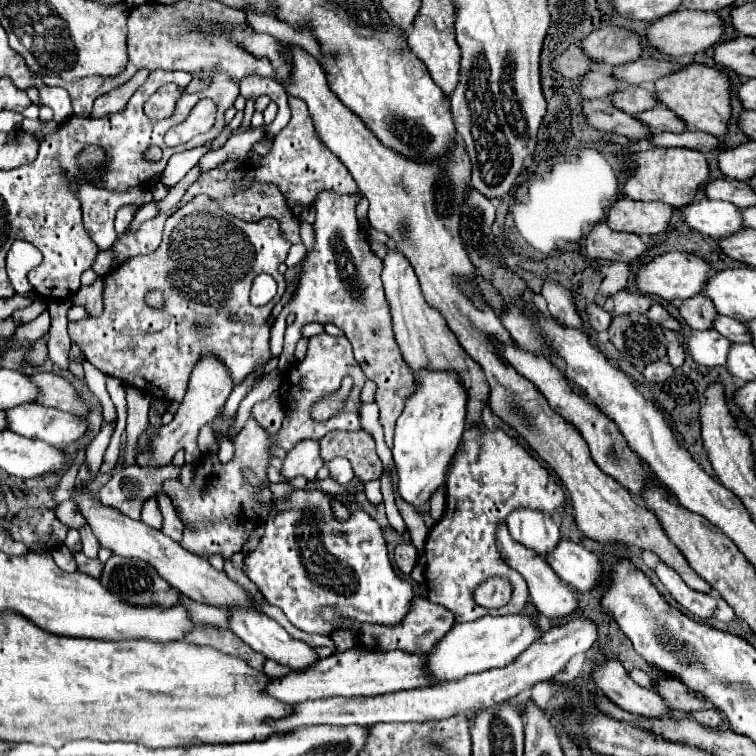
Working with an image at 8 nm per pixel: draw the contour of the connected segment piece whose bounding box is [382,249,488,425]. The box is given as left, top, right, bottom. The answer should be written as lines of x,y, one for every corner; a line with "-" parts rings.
390,249
388,257
384,257
384,271
382,271
382,281
384,281
384,289
386,289
386,299
390,303
390,313
392,313
392,323
394,323
394,333
396,333
396,341
402,349
404,361
410,365
412,371
418,369
454,369
460,373
460,379
468,391
468,415
466,421
468,423
482,423
482,407
488,401
488,385
484,379
484,373
480,369
480,365
470,359
470,355
460,347
458,339
454,337
454,333
448,329
444,317
430,307
420,291
420,283
418,277
412,269
412,265
408,263
408,259

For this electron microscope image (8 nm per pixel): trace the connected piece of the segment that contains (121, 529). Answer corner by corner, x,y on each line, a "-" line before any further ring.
74,487
72,489
72,499
78,503
86,523
90,525
92,533
96,535
98,543
106,549
110,549
114,555
120,557
136,557
152,567
156,567
158,575
166,579
172,587
176,587
180,593
186,597
200,601
200,603
210,603
216,607
250,607
252,601
244,593
240,585
228,579
226,573
216,571
206,559
196,557
194,553
188,553
180,543
172,541
168,535
164,535
158,529
152,529
144,525
142,521
134,521
130,517
124,517
120,511
100,505
100,499
94,495
90,487

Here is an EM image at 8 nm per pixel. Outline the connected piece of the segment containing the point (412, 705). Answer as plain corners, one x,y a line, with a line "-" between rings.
572,617
564,623
554,623
550,629
542,631
540,641
534,641
520,657
516,657
516,661
512,661
512,665
506,665
504,669
488,669
484,673
472,675
472,677
464,677
460,681
448,681
442,685
432,685
432,687
420,687
420,689
404,689
404,691
396,691
396,693
386,693
386,695
376,695
376,697
326,697
326,699
314,699
314,701
304,701
304,703
296,703
292,713
282,717
282,719
268,719
266,725
270,725
276,731
292,731
294,727
300,725
376,725
380,721
430,721
430,719
448,719
456,713
476,713
482,709
490,709
502,701
508,701
528,689
532,689
536,683
540,681
550,681
552,677
556,677
564,665
582,651
588,651
594,641
598,637
598,625
590,619
590,617

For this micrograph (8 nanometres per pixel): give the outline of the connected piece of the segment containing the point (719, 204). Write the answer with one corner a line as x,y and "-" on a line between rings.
704,199
682,209
686,223
714,239
730,237
732,233
742,231
744,221
740,221
740,207
728,201
712,201

